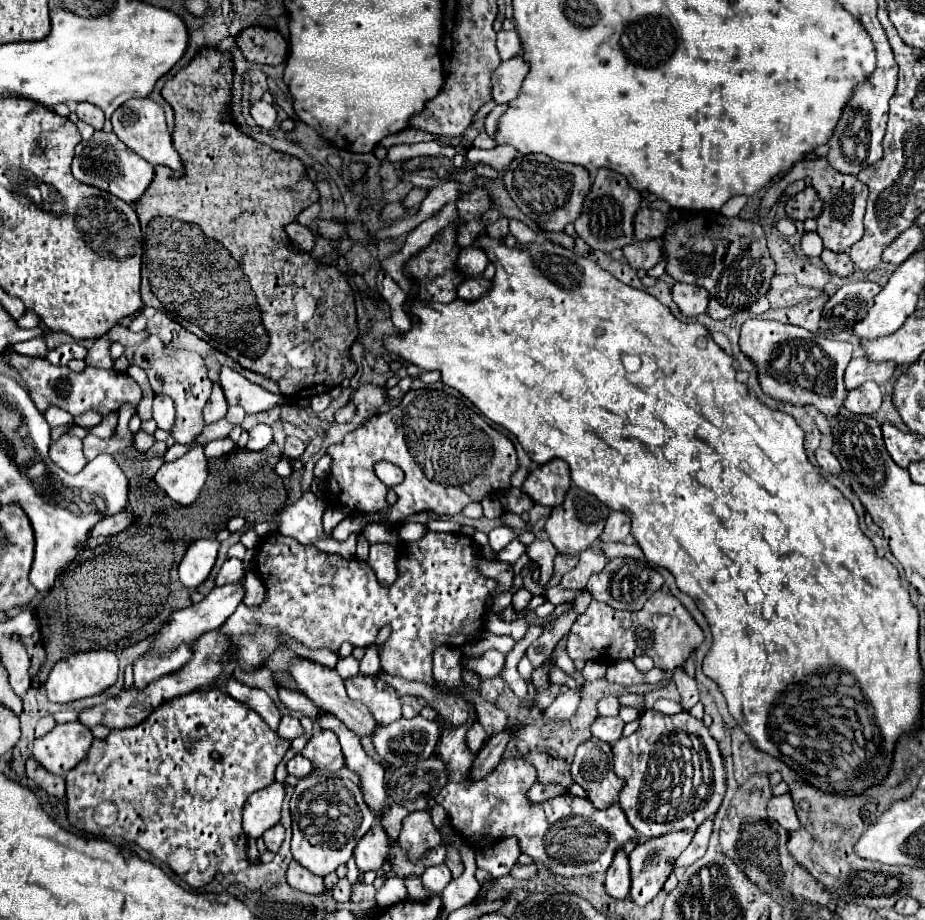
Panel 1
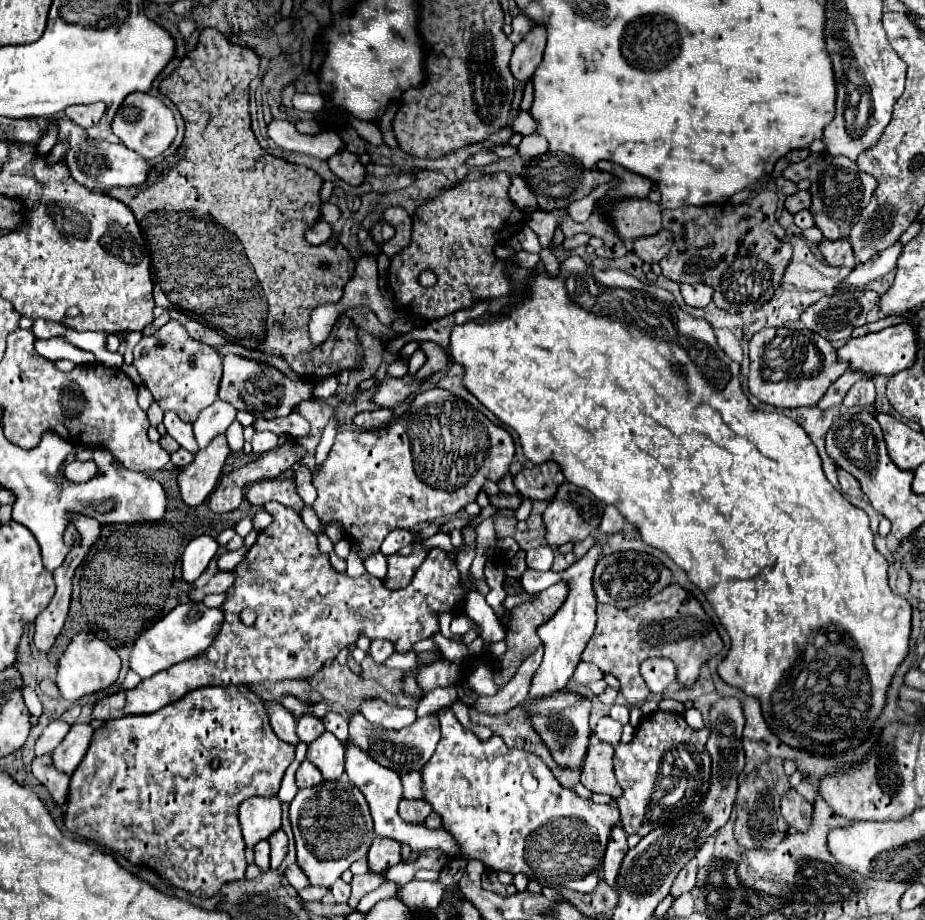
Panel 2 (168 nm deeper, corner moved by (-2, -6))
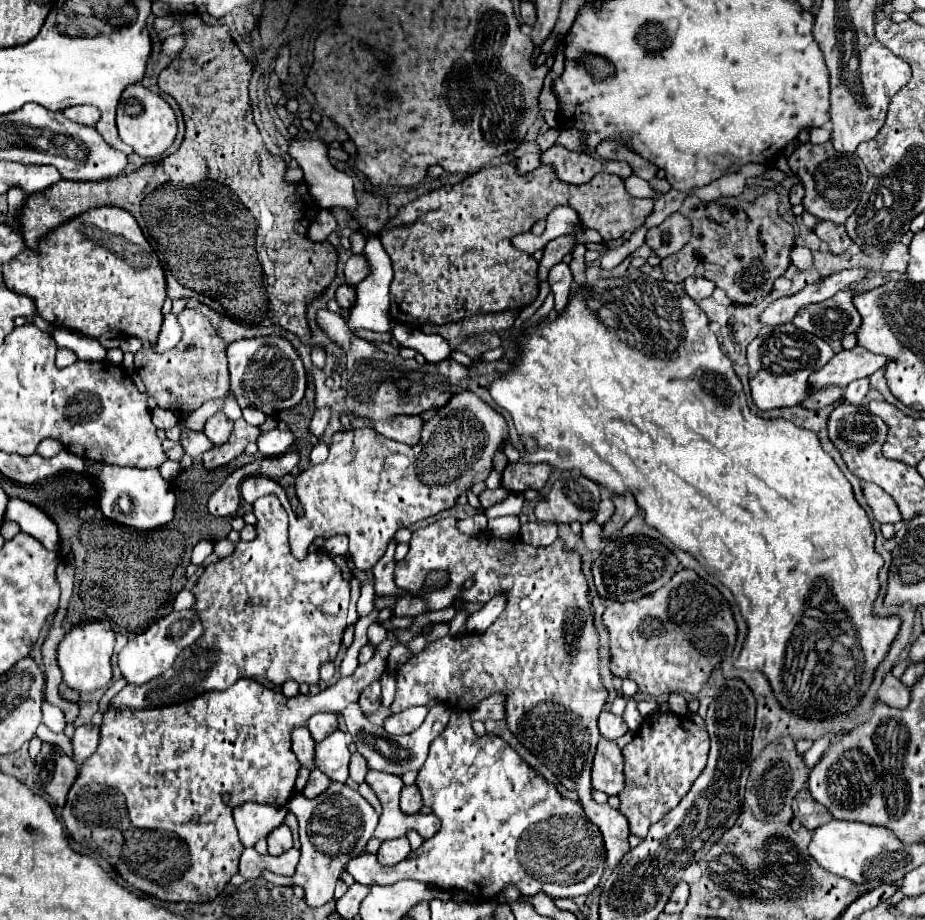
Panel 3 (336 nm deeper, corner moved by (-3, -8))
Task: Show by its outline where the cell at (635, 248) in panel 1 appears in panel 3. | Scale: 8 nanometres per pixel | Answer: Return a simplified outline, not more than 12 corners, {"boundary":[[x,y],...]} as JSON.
{"boundary":[[669,215],[647,231],[657,257],[677,253],[691,239],[691,221]]}

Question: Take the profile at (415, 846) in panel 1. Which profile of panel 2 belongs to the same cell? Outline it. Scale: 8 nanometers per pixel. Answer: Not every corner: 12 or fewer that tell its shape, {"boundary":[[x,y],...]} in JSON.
{"boundary":[[400,801],[400,817],[406,823],[424,823],[432,813],[426,801]]}

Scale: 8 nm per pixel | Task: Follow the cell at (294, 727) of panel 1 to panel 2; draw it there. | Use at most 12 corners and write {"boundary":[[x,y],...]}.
{"boundary":[[314,715],[298,719],[296,735],[312,743],[324,733],[322,721]]}

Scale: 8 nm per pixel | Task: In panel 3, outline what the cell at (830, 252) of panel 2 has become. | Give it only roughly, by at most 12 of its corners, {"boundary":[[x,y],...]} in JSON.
{"boundary":[[819,221],[815,233],[835,255],[847,251],[851,237],[843,225]]}

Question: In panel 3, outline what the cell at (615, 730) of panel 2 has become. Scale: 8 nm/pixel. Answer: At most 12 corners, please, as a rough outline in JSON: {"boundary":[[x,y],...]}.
{"boundary":[[611,711],[599,715],[599,731],[605,739],[617,741],[625,735],[627,723]]}

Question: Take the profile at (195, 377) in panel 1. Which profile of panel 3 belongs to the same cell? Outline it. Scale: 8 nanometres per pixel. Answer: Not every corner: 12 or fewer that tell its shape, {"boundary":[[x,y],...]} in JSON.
{"boundary":[[205,315],[183,339],[137,351],[135,371],[179,419],[229,391],[227,345]]}

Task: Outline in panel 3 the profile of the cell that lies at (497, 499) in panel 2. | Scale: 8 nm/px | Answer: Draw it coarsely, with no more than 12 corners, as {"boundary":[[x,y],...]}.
{"boundary":[[485,489],[479,495],[481,505],[487,507],[503,501],[507,489]]}

